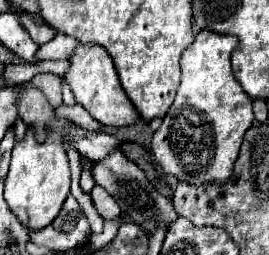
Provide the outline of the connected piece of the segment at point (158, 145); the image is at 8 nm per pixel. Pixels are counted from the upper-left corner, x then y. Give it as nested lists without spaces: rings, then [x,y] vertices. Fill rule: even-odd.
[[[201,30],[195,36],[193,46],[185,50],[181,56],[181,82],[177,88],[175,102],[151,140],[151,150],[157,164],[163,168],[165,174],[173,176],[175,180],[191,180],[191,184],[207,186],[207,184],[225,184],[231,178],[243,136],[253,122],[251,98],[243,92],[241,84],[233,78],[233,70],[231,70],[229,58],[235,46],[237,46],[235,36]]]

